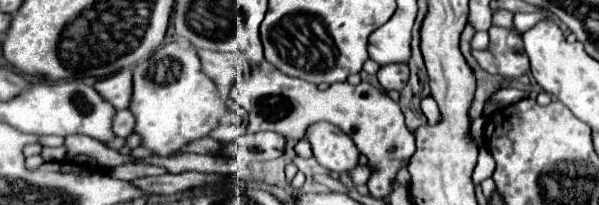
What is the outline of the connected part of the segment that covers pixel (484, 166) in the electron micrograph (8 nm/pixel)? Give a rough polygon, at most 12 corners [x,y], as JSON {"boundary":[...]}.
{"boundary":[[485,145],[479,147],[479,161],[473,173],[475,185],[491,177],[495,159]]}

